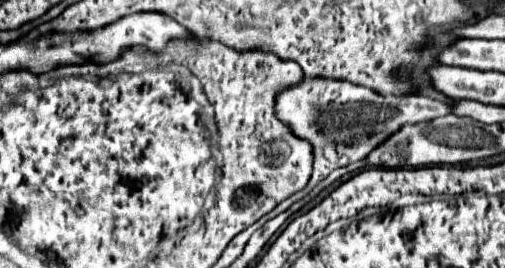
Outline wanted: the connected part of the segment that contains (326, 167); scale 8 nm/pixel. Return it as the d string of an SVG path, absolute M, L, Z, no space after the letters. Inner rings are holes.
M304 76L298 84L284 88L278 92L274 102L276 118L286 124L298 138L306 138L312 144L314 152L314 176L310 178L304 192L294 194L294 202L308 194L322 178L326 178L332 170L340 166L348 166L356 160L362 160L384 142L394 130L398 130L406 122L420 122L436 116L450 114L450 108L434 98L426 98L420 94L412 96L384 96L366 86L358 86L346 80L332 80L332 78L308 78ZM324 146L330 146L336 152L334 162L324 156Z

